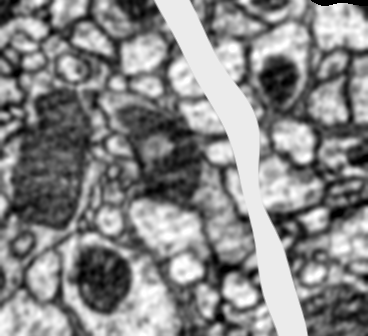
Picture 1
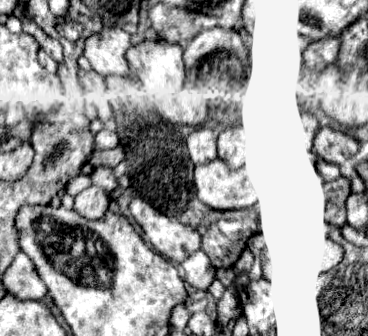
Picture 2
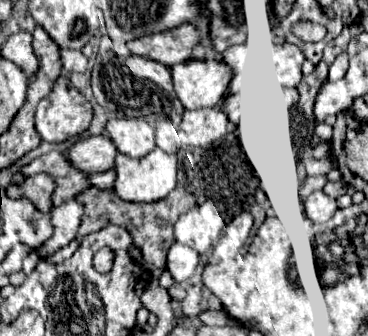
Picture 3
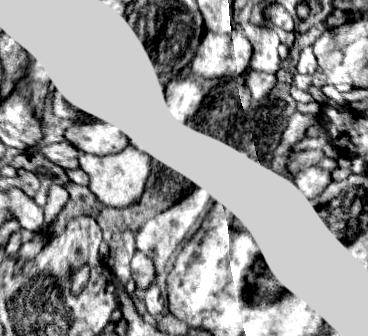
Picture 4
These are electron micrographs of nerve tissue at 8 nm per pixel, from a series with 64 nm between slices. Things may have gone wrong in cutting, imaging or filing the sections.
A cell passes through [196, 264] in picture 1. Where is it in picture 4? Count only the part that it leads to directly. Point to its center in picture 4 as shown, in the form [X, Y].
[141, 270]

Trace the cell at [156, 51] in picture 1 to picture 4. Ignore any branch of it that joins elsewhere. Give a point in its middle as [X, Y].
[265, 57]

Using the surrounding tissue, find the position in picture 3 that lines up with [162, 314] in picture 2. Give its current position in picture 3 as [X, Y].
[228, 299]

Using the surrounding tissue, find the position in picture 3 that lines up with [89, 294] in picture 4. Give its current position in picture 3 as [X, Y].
[119, 292]

